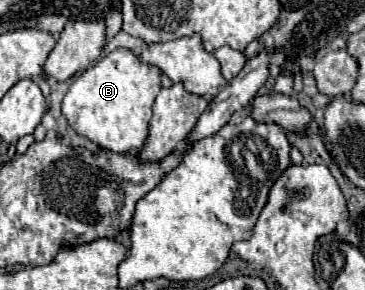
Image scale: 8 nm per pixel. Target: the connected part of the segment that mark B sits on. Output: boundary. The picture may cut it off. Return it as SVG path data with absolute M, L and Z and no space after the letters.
M115 49L97 65L87 67L63 99L63 115L81 137L113 153L139 151L147 139L151 105L161 89L161 69L141 63L129 49Z

